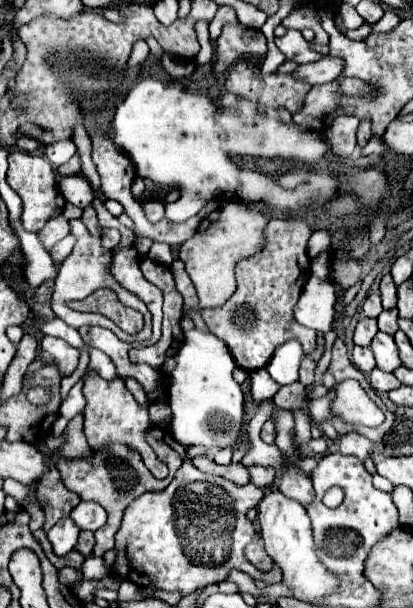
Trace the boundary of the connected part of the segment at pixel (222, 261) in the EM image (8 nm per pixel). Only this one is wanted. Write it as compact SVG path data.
M228 200L222 208L208 214L200 222L196 234L180 246L180 260L186 264L186 272L198 292L198 308L222 306L234 294L236 262L262 250L266 244L264 228L268 222L270 218L264 212L258 212L252 204L242 200Z

